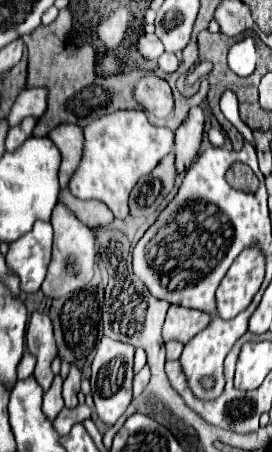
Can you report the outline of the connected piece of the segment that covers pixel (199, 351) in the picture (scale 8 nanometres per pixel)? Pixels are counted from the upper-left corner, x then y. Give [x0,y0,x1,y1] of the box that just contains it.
[180,305,254,401]

